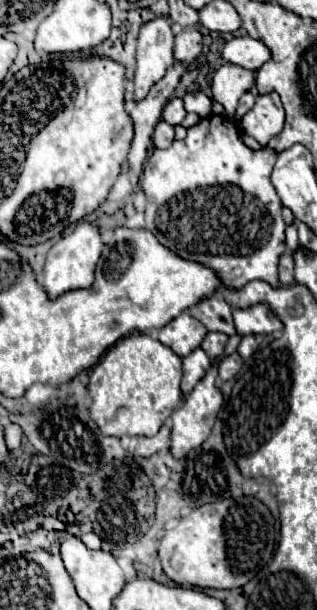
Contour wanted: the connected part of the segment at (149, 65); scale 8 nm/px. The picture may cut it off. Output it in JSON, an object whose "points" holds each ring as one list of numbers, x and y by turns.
{"points":[[158,16,142,24,136,60,138,66,134,72,134,96,136,100,142,100,148,90,164,76,166,68,174,64,174,34,170,18]]}

